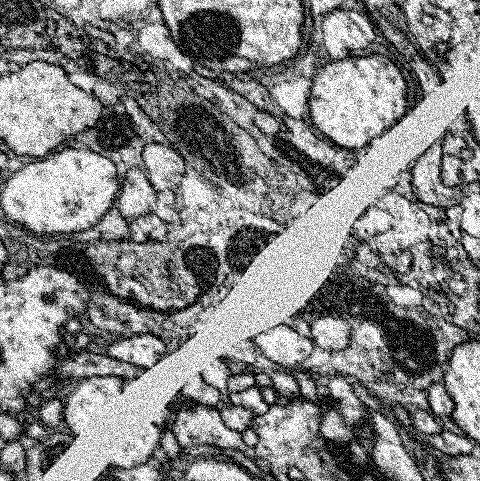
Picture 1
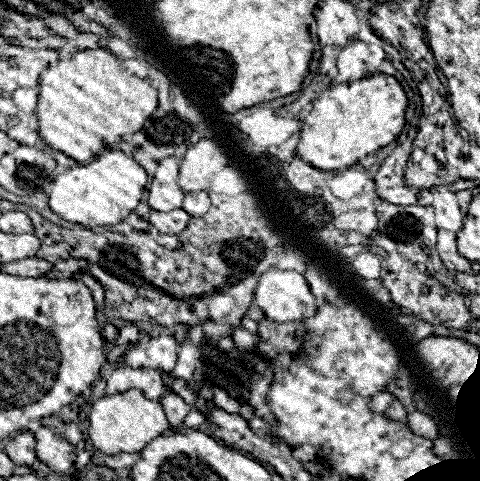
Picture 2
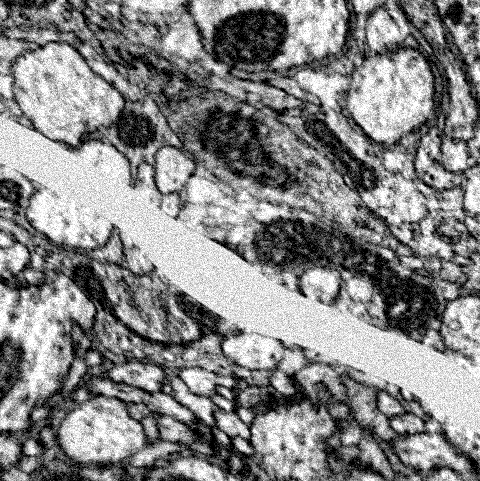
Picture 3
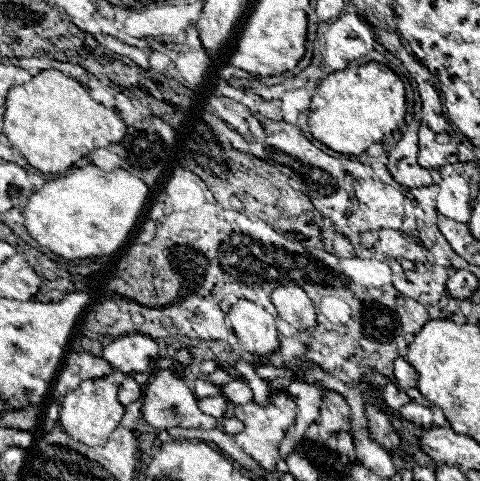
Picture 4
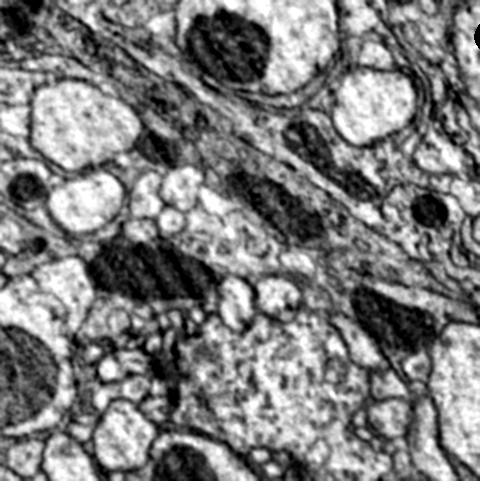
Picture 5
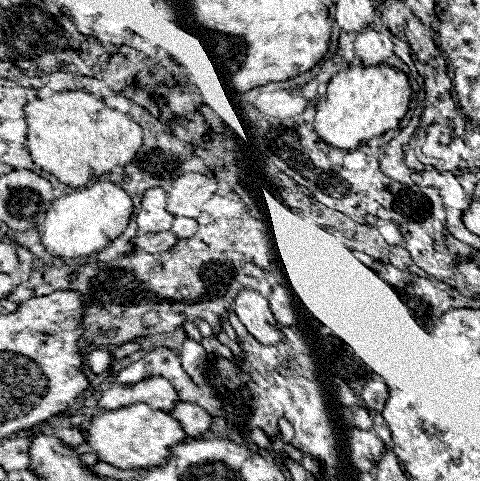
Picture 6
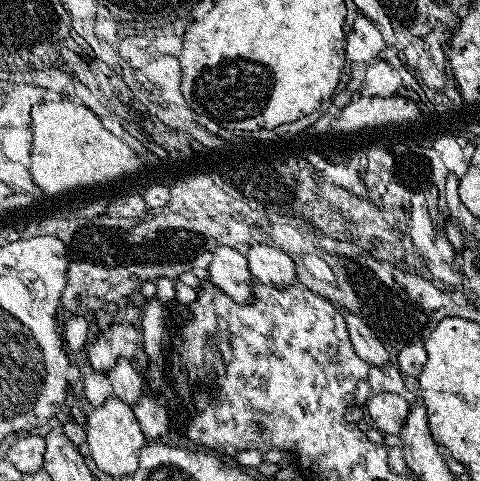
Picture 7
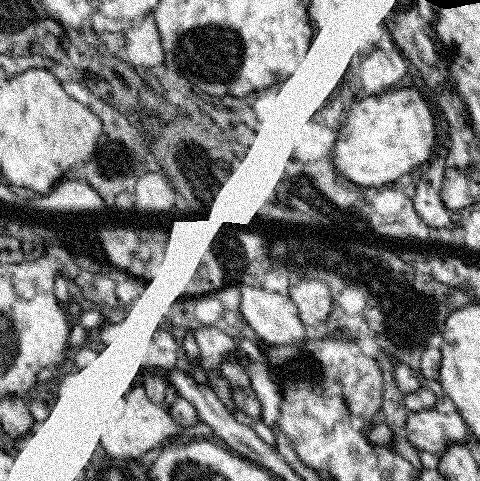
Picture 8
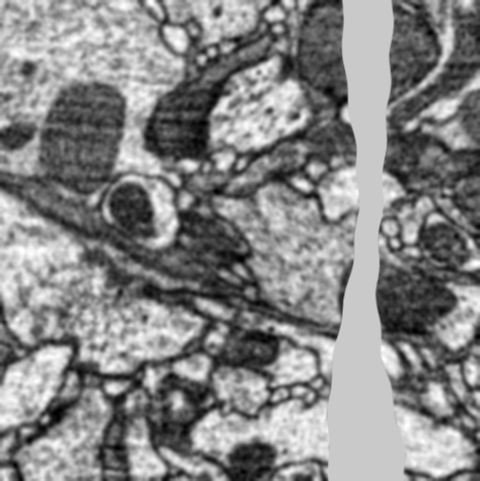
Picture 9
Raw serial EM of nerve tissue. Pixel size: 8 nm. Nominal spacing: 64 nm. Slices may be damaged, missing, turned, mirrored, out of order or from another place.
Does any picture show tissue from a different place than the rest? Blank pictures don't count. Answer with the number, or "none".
9

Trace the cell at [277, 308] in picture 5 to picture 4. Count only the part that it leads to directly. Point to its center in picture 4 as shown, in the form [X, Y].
[295, 308]

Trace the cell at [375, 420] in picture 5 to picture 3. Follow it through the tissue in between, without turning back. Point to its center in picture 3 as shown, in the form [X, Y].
[424, 451]

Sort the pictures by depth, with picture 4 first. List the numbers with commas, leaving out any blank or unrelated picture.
4, 1, 3, 8, 2, 6, 7, 5

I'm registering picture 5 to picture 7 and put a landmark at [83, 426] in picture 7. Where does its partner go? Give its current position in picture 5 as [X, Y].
[85, 426]

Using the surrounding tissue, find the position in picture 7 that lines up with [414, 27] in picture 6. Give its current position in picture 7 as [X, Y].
[420, 51]

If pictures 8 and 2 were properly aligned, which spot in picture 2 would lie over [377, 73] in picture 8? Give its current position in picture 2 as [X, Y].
[351, 63]

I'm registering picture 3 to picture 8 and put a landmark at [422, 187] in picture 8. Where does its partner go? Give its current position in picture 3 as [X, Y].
[421, 149]

